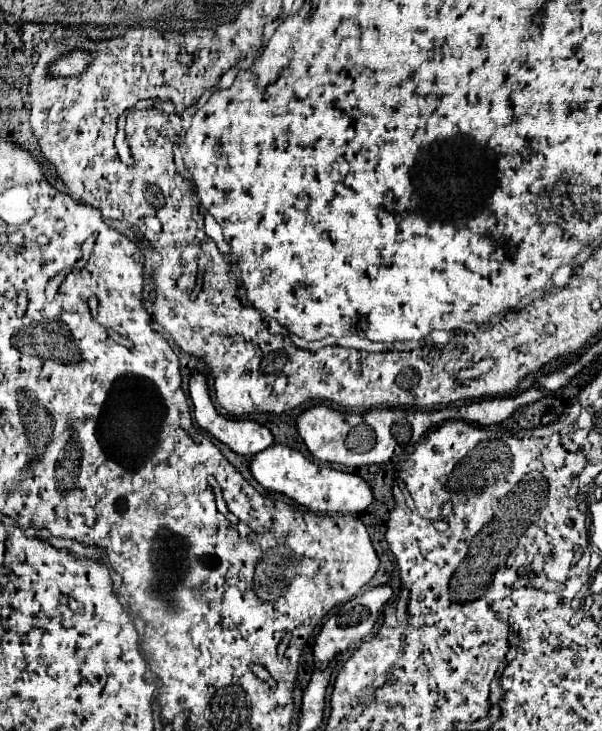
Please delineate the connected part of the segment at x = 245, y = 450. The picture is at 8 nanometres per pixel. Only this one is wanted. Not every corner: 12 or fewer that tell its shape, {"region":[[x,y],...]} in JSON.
{"region":[[201,371],[189,379],[199,427],[231,451],[251,457],[273,435],[257,421],[233,421],[217,413]]}

